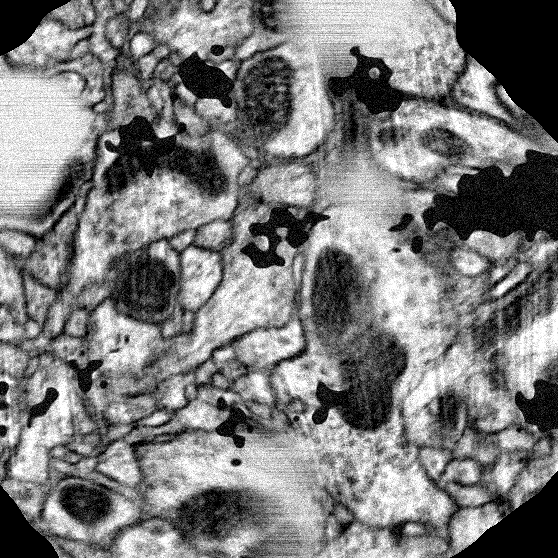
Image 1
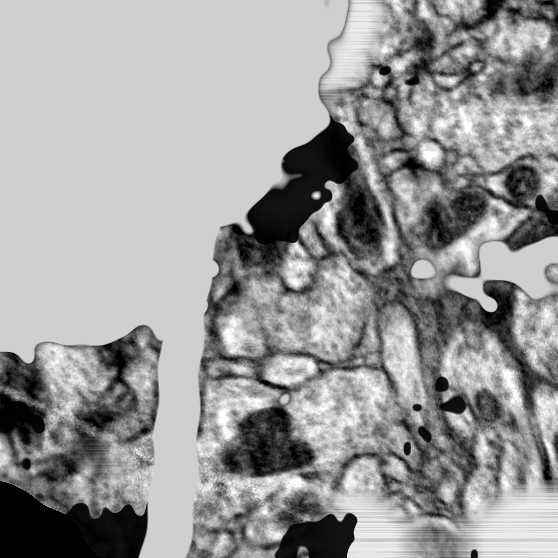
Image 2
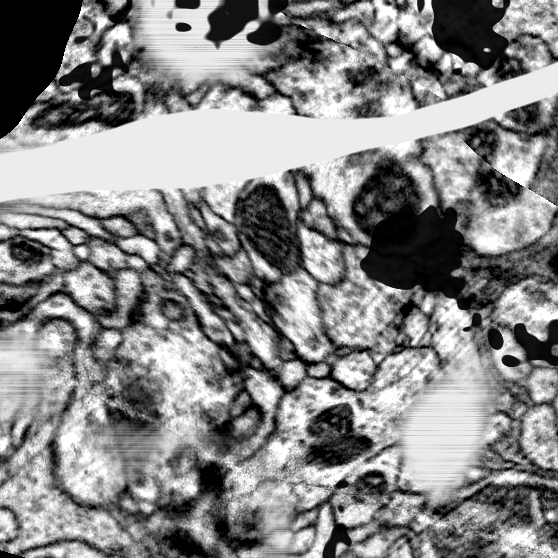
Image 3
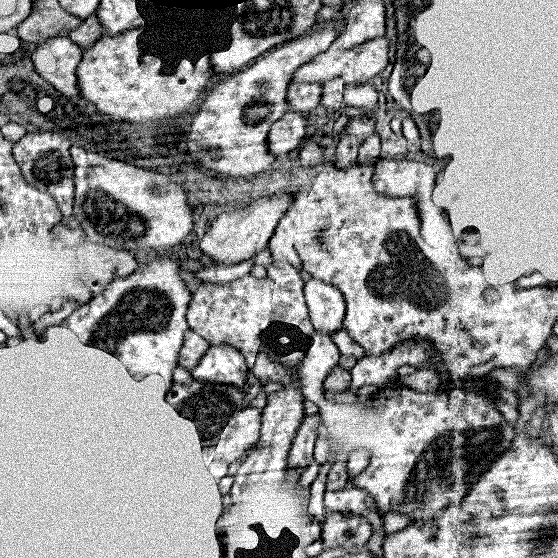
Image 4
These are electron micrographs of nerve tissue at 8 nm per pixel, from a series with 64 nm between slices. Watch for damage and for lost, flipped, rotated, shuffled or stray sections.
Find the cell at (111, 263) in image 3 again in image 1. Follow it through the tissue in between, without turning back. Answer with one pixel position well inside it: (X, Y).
(83, 444)

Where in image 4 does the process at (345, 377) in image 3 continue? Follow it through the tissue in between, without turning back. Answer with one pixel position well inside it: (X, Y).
(326, 303)

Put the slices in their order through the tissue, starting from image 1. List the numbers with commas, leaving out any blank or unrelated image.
1, 4, 2, 3

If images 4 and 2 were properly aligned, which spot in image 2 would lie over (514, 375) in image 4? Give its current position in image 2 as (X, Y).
(78, 486)

